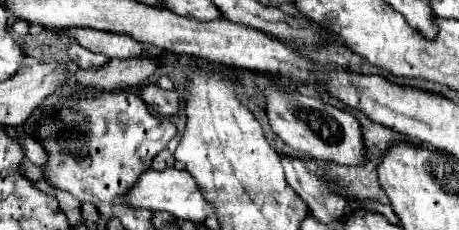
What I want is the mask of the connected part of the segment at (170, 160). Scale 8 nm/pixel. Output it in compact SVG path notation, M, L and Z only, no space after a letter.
M162 150L162 152L154 158L152 168L156 168L156 170L166 170L168 166L174 166L174 156L172 156L168 150Z

